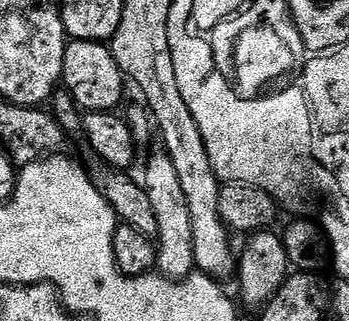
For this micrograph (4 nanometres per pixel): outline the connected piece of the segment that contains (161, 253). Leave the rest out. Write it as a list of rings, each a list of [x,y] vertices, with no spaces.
[[[158,152],[147,160],[144,185],[148,200],[152,203],[154,215],[156,215],[157,273],[175,280],[187,278],[196,270],[192,248],[192,212],[188,212],[188,199],[184,196],[180,176],[176,176],[176,168],[172,168],[172,160],[165,152]]]

